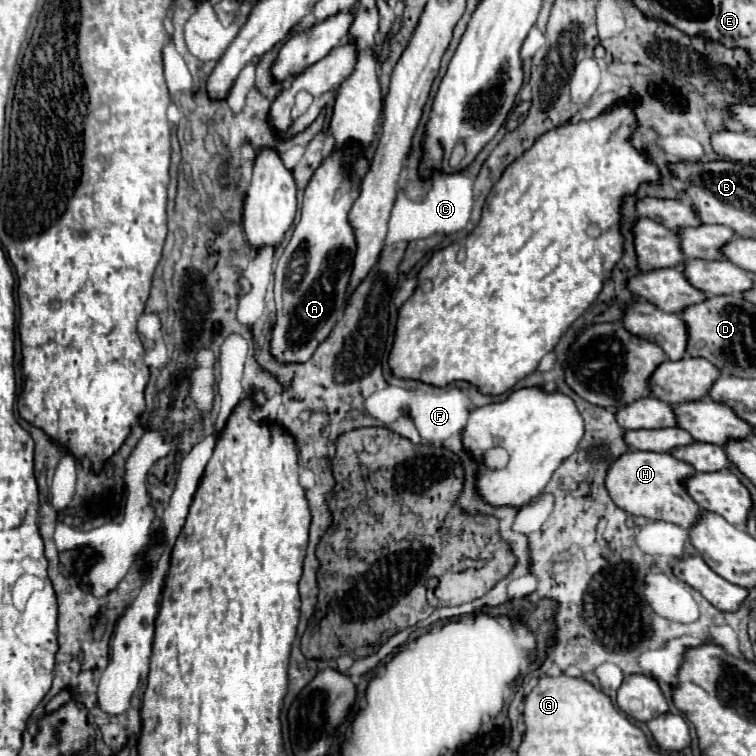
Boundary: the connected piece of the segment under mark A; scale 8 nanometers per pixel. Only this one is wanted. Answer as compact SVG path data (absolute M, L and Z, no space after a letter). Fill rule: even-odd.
M360 146L332 150L314 172L304 192L302 218L276 266L276 322L270 338L270 354L280 364L308 362L318 344L328 338L348 304L348 278L356 250L356 240L348 224L348 212L352 202L358 198L360 178L366 170L368 160ZM344 162L352 164L352 176L346 176L342 166Z

